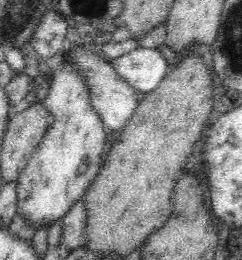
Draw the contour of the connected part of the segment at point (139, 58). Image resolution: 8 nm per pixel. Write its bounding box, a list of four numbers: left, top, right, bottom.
[110,47,169,96]

